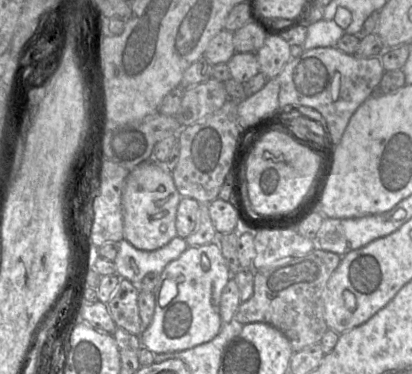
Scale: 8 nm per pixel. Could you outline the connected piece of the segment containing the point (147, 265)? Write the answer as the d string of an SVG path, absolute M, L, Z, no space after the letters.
M179 236L154 251L136 249L123 239L119 241L119 250L114 260L116 272L122 279L127 279L132 284L140 284L148 273L161 274L188 247L186 239Z

